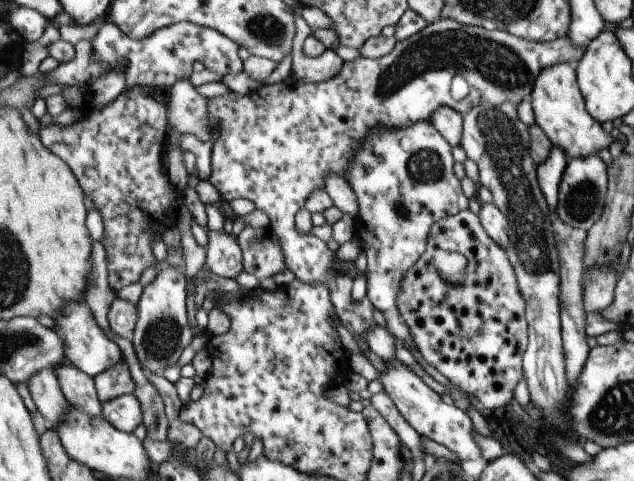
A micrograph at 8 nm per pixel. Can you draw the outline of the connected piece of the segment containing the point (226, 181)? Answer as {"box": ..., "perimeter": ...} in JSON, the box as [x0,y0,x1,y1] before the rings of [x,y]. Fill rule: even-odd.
{"box":[208,19,585,336],"perimeter":[[[438,19],[435,23],[426,24],[419,32],[416,32],[413,36],[406,38],[402,41],[396,41],[393,48],[389,51],[389,54],[376,59],[366,59],[361,56],[351,61],[343,61],[340,66],[340,70],[337,74],[330,76],[327,80],[314,82],[314,83],[295,83],[293,80],[283,80],[277,82],[277,84],[266,84],[253,92],[238,95],[231,92],[227,96],[214,97],[209,99],[209,122],[210,132],[214,133],[218,131],[217,138],[215,138],[213,147],[210,151],[210,175],[208,181],[219,191],[220,196],[225,201],[245,197],[255,205],[255,209],[261,210],[268,217],[268,226],[276,234],[279,241],[283,256],[284,266],[294,274],[294,278],[299,282],[305,284],[321,283],[327,287],[329,293],[329,300],[331,301],[334,313],[337,316],[340,323],[350,332],[360,336],[371,326],[381,323],[376,321],[372,316],[373,306],[371,304],[363,303],[361,306],[351,305],[350,290],[352,289],[352,276],[343,269],[338,270],[338,266],[334,263],[334,253],[329,251],[325,242],[318,237],[312,235],[301,235],[294,227],[294,216],[296,210],[299,210],[304,206],[305,199],[312,190],[322,188],[324,184],[325,173],[335,173],[344,178],[344,172],[348,169],[348,162],[351,160],[351,153],[355,147],[360,145],[361,141],[364,141],[366,134],[373,128],[385,128],[396,129],[399,127],[406,127],[412,125],[417,121],[429,120],[430,116],[436,112],[437,109],[443,105],[456,110],[461,116],[463,116],[472,106],[489,104],[492,107],[499,106],[501,103],[510,102],[512,105],[518,105],[523,100],[528,100],[528,94],[531,92],[533,81],[541,69],[547,68],[552,64],[558,62],[568,62],[572,65],[583,56],[585,47],[576,47],[568,38],[557,37],[552,41],[531,41],[523,37],[515,36],[509,32],[502,30],[487,30],[483,27],[475,25],[462,25],[453,19]]]}

